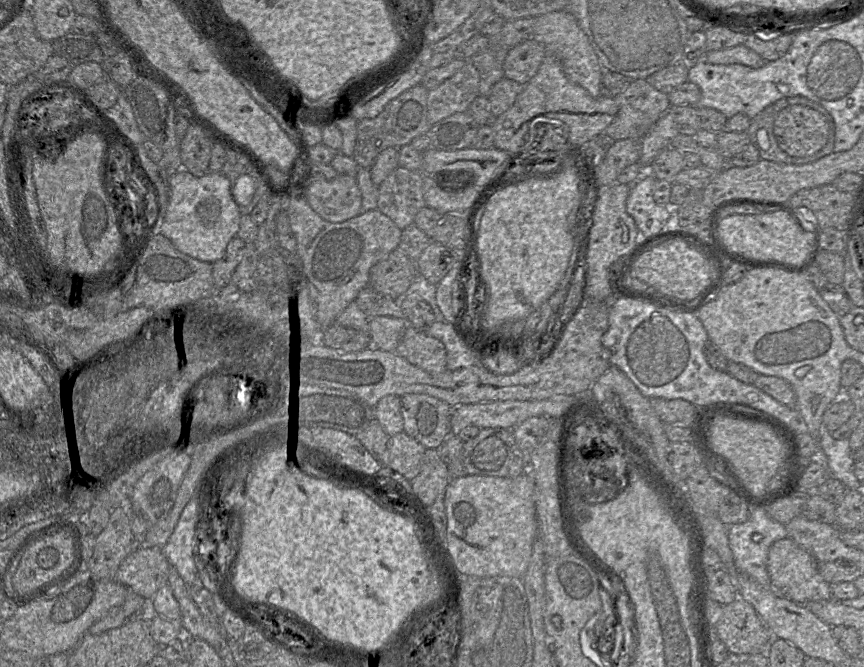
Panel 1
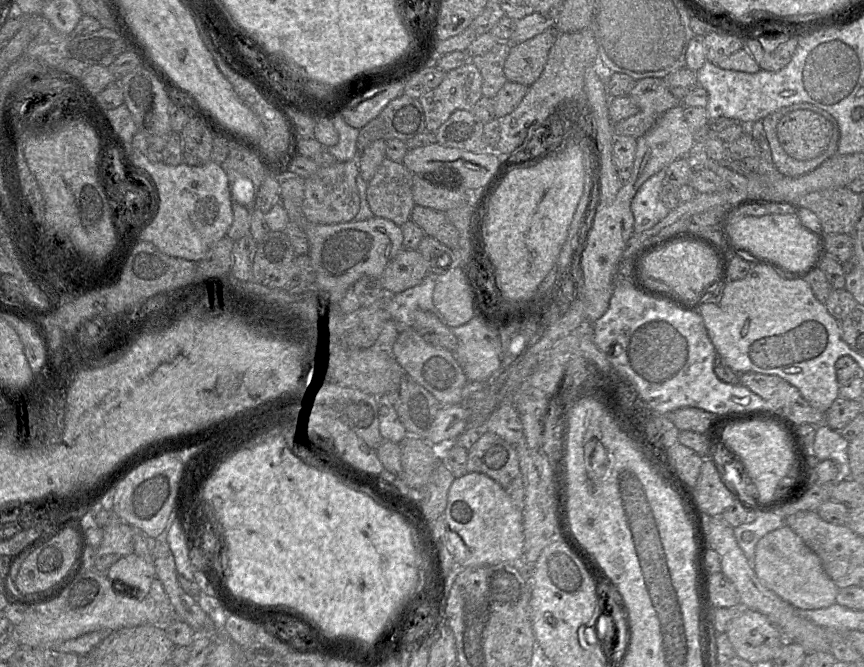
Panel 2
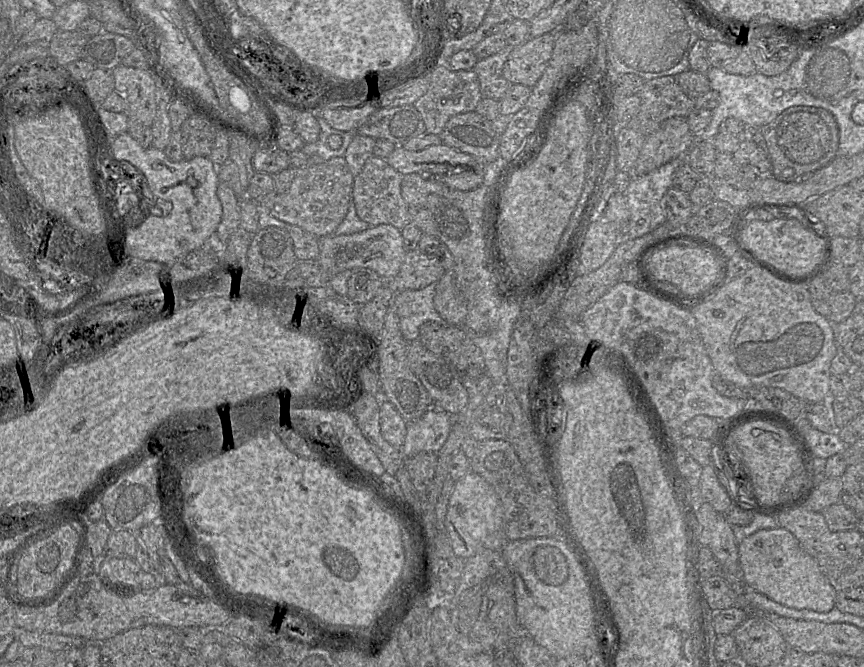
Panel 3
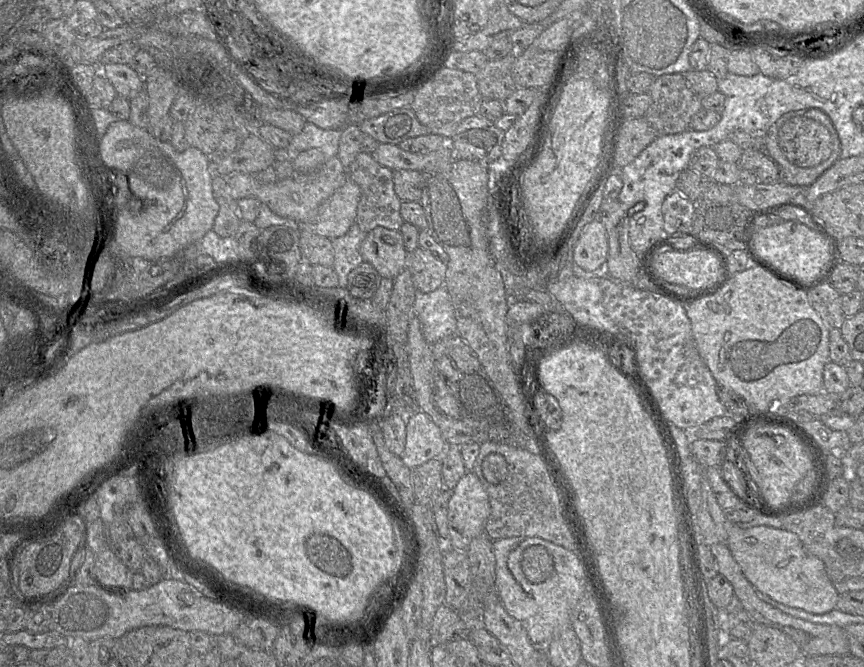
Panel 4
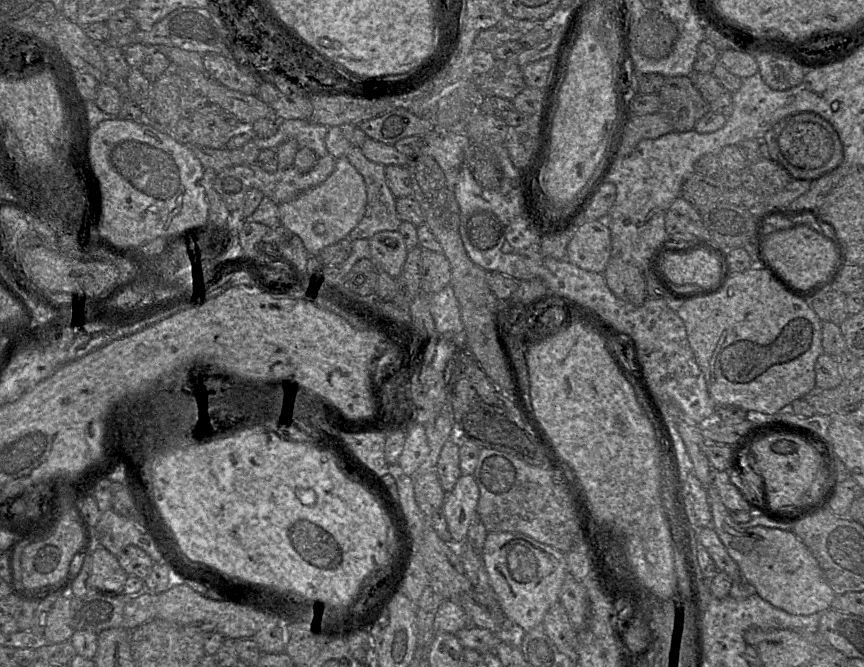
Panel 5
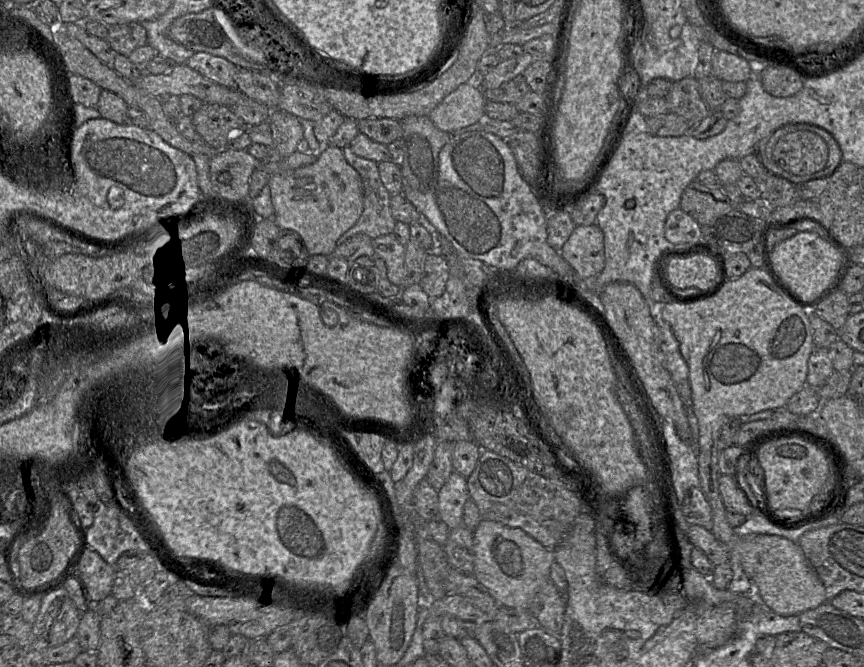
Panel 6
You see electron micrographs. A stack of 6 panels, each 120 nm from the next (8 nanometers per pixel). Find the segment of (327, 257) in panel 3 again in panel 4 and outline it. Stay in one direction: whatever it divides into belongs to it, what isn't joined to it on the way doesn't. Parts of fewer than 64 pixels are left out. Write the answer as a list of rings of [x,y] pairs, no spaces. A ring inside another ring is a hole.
[[[382,226],[367,233],[360,253],[363,262],[370,263],[382,278],[393,280],[406,268],[409,256],[400,231]]]

